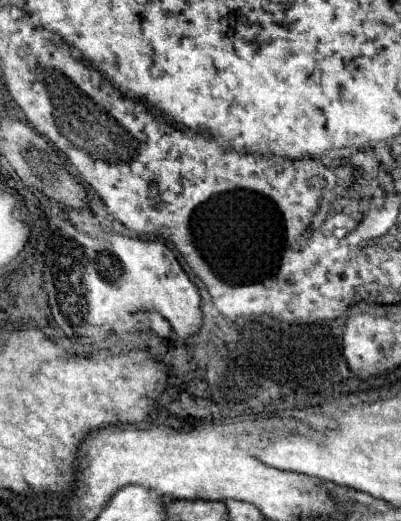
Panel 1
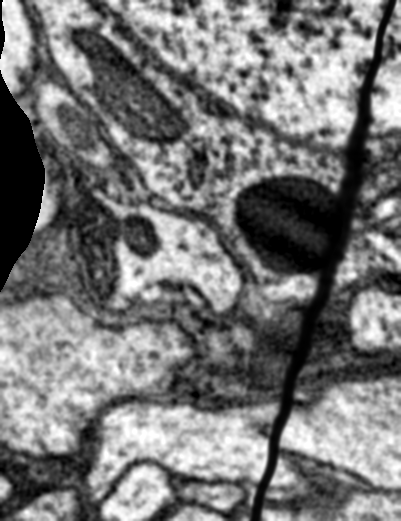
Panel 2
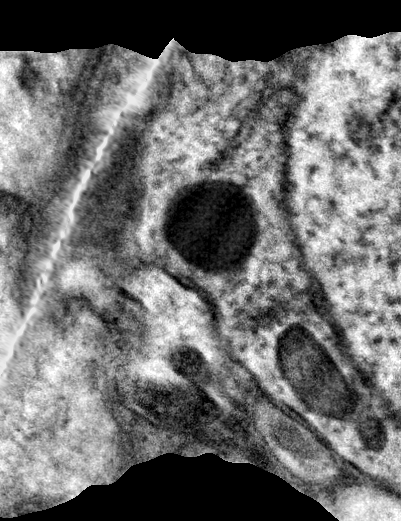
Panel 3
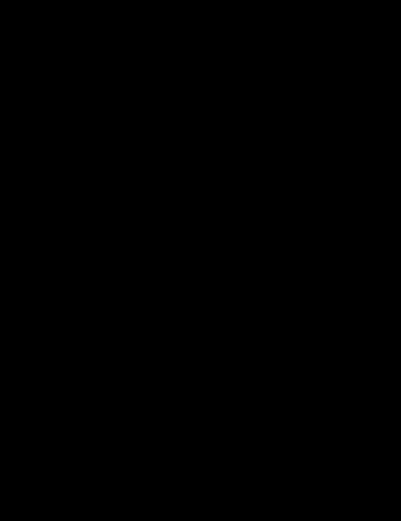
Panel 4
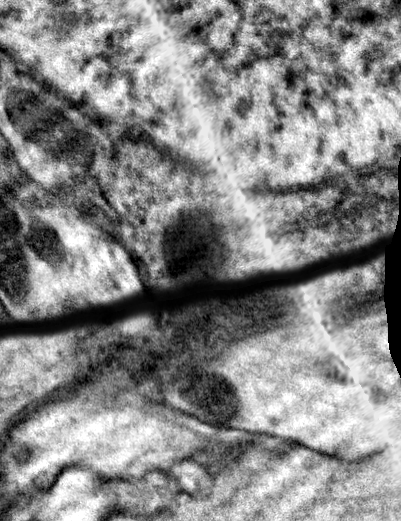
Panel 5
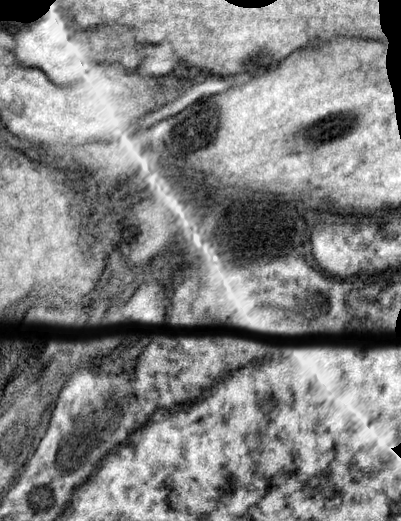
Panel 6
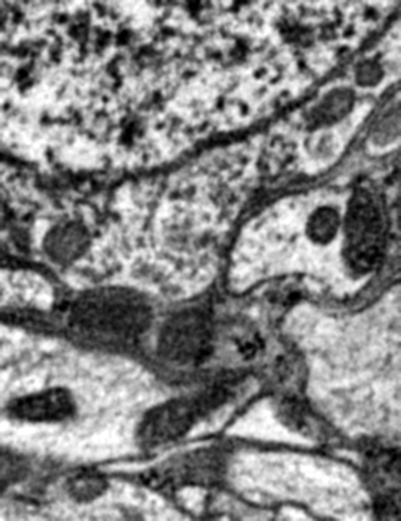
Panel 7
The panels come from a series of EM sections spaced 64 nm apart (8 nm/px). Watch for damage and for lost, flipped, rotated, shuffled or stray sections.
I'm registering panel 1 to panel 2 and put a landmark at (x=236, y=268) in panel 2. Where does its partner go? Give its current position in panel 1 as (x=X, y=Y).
(x=192, y=284)

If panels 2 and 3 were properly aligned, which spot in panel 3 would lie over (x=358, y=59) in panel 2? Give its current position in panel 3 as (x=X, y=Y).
(x=381, y=162)

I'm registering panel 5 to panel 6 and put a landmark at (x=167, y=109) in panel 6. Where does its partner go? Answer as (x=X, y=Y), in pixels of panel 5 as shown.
(x=181, y=420)

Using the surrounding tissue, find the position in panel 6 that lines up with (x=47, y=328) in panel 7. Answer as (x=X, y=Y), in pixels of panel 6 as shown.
(x=317, y=216)

